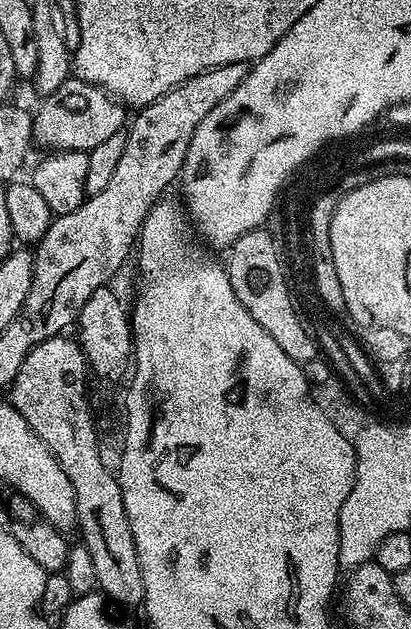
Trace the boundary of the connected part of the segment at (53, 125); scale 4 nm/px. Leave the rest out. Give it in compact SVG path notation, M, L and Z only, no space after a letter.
M76 76L66 79L51 98L52 100L45 102L46 106L41 111L33 114L33 140L38 147L42 146L45 152L88 152L99 148L99 144L106 143L111 140L111 136L126 129L126 107L100 87L88 86Z

